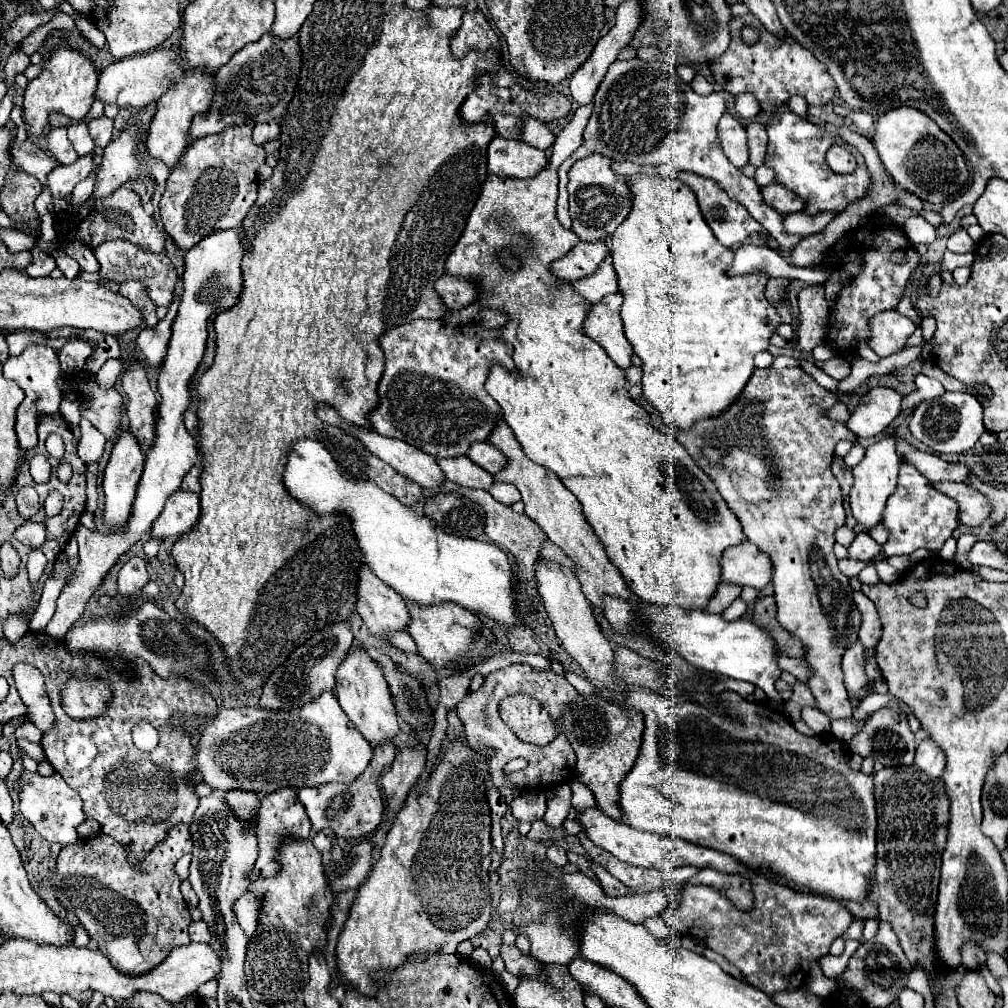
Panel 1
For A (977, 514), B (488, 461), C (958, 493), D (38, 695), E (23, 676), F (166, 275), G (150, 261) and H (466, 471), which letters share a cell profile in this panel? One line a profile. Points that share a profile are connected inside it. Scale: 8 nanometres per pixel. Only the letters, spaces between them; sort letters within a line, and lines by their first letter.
A C
B
D E
F G
H

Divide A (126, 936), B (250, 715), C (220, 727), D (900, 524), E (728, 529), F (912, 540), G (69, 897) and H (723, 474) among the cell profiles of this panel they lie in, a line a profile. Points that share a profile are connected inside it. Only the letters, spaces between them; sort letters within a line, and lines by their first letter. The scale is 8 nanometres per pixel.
A G
B C
D F
E
H

